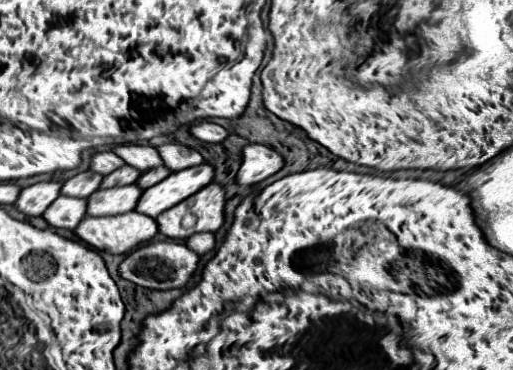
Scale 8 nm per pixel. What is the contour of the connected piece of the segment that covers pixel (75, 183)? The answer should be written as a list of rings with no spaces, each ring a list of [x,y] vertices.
[[[85,171],[85,173],[77,173],[73,175],[71,179],[67,179],[63,185],[61,185],[61,195],[67,195],[67,197],[87,197],[91,195],[93,191],[99,189],[99,183],[101,183],[101,175],[93,173],[93,171]]]

